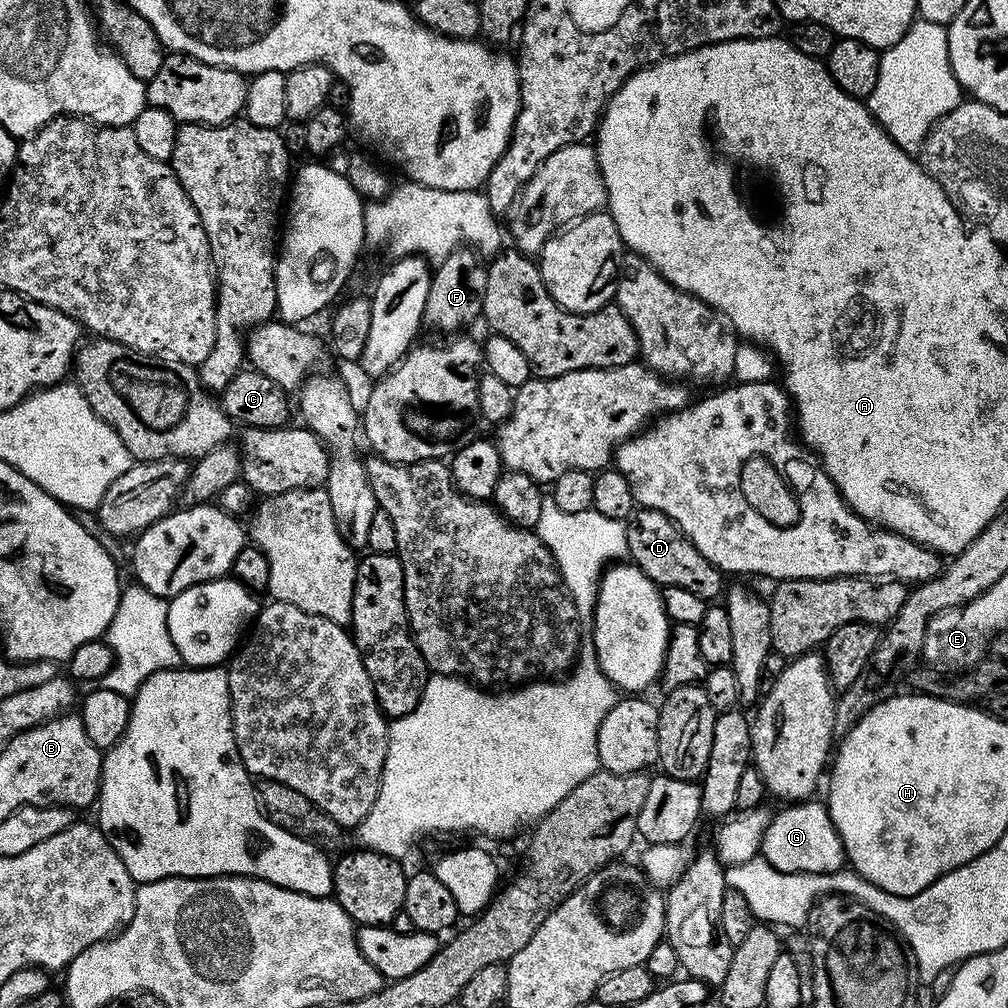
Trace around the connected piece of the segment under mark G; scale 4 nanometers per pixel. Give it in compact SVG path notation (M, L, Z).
M809 798L803 802L792 802L781 812L775 811L772 820L766 826L762 835L759 855L774 870L786 874L798 874L799 872L836 872L845 867L846 857L842 838L834 826L834 822L828 813L827 803Z

